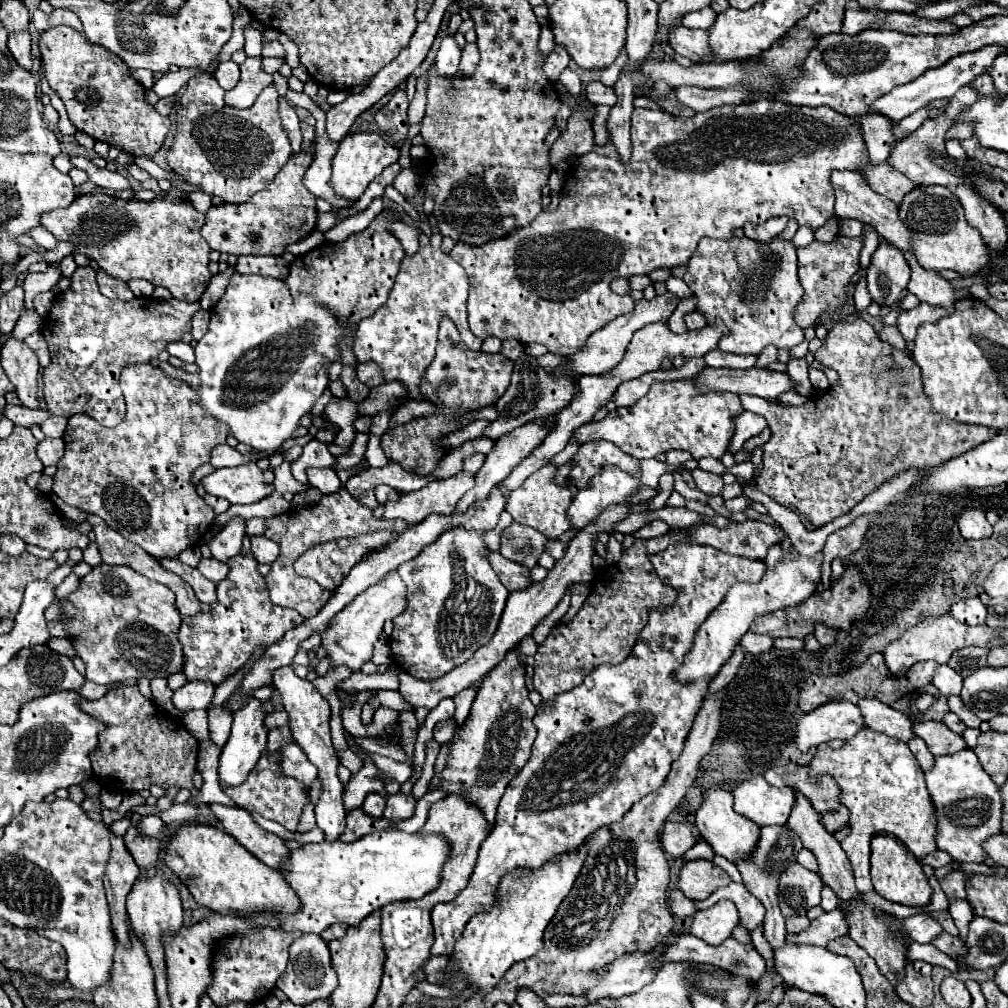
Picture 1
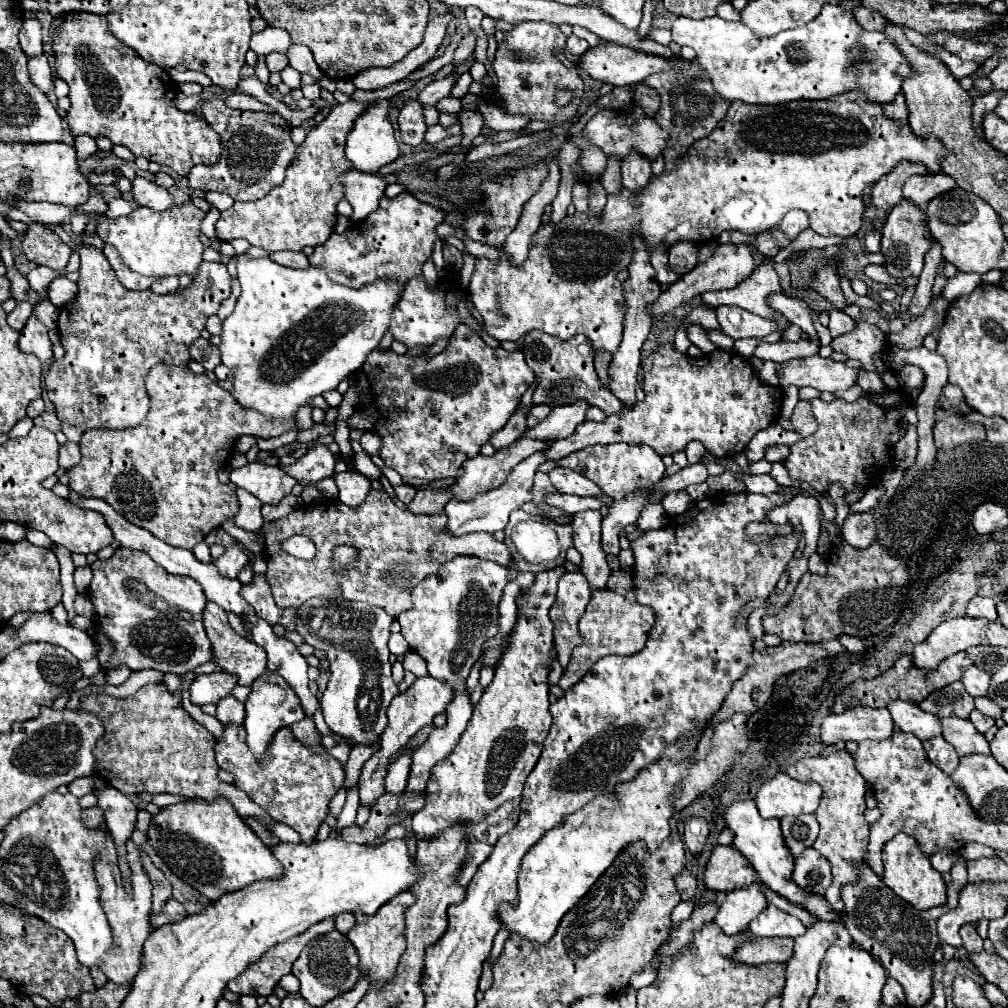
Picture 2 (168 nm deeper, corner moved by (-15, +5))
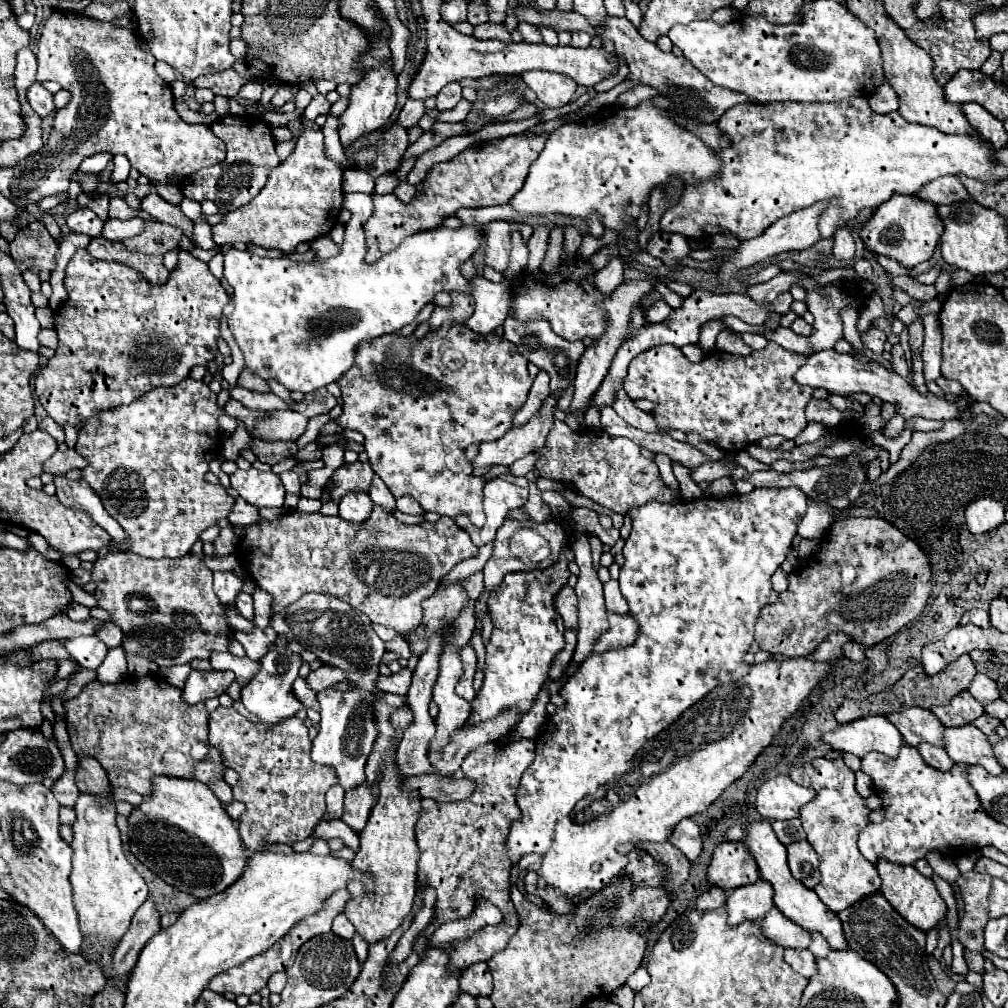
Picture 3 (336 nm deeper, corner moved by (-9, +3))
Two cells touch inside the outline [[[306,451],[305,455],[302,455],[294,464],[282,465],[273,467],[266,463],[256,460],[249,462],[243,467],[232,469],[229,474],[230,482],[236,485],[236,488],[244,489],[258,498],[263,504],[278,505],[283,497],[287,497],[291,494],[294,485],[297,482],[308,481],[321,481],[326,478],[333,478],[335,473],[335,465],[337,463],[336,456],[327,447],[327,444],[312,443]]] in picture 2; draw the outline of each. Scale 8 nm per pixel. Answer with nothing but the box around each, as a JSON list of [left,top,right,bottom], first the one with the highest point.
[[278,443,337,482],[229,460,297,505]]

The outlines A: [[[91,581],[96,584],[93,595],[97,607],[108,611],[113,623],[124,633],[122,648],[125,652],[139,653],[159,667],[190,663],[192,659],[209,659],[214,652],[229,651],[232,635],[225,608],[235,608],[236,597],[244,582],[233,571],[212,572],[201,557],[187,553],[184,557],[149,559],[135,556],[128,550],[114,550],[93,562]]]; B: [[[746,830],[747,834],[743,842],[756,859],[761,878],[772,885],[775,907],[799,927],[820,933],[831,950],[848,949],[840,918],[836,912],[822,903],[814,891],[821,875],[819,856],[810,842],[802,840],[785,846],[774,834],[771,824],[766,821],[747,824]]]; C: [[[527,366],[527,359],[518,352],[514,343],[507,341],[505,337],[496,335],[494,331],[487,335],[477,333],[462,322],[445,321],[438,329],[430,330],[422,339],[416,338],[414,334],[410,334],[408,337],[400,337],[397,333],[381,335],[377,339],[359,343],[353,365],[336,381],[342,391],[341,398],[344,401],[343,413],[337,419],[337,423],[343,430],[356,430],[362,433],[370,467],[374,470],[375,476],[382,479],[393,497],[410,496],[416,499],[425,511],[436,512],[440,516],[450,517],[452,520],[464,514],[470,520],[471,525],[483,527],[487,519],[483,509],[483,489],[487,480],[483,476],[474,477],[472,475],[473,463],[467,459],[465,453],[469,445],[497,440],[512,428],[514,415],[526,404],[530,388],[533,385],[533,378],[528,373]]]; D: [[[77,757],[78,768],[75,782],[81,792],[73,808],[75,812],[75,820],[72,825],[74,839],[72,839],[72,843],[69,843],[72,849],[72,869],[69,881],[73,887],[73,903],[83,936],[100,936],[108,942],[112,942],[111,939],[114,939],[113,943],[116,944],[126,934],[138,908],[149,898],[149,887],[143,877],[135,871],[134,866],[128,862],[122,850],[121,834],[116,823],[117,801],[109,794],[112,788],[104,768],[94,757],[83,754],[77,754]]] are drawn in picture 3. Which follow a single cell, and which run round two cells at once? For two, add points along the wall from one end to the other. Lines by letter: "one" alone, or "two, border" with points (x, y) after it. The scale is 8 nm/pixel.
A: two, border (213, 572), (212, 590), (225, 607)
B: two, border (786, 846), (786, 862), (791, 874), (806, 887), (813, 890)
C: one
D: two, border (81, 792), (98, 795), (108, 794)

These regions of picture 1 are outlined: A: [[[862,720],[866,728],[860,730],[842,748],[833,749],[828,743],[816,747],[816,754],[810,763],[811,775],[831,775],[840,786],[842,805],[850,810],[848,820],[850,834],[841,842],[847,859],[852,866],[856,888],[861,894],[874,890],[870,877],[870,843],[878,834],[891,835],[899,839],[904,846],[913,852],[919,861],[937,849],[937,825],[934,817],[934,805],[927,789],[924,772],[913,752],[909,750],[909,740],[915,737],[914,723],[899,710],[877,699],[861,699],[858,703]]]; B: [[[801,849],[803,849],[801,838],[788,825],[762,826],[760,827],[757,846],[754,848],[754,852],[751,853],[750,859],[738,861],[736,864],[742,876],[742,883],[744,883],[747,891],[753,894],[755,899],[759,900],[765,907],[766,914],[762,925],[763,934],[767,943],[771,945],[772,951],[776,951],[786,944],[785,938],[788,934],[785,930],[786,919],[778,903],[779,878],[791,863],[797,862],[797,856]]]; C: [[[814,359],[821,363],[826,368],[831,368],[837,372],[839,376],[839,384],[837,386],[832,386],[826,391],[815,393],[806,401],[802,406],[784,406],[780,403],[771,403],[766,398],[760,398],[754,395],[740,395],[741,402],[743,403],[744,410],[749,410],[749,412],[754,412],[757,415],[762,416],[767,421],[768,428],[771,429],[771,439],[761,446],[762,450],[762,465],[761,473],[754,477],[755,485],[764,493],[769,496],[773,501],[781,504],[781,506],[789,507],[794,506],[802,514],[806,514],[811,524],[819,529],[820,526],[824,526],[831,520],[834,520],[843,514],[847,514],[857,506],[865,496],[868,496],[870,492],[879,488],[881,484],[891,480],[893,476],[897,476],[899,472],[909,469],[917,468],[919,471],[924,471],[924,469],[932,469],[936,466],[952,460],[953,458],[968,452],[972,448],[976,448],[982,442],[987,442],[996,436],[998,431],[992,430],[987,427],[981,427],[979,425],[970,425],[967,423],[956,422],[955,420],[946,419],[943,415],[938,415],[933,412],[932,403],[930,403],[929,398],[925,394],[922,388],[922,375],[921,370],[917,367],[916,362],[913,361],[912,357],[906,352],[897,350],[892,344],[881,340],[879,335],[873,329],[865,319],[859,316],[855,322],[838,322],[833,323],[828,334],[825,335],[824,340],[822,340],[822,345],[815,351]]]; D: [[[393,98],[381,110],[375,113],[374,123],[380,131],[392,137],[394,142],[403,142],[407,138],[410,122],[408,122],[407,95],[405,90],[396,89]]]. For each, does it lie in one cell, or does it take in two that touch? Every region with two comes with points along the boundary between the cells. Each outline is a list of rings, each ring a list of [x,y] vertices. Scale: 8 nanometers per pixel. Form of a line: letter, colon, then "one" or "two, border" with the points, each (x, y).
A: two, border (866, 727), (887, 735), (907, 743)
B: one
C: one
D: one

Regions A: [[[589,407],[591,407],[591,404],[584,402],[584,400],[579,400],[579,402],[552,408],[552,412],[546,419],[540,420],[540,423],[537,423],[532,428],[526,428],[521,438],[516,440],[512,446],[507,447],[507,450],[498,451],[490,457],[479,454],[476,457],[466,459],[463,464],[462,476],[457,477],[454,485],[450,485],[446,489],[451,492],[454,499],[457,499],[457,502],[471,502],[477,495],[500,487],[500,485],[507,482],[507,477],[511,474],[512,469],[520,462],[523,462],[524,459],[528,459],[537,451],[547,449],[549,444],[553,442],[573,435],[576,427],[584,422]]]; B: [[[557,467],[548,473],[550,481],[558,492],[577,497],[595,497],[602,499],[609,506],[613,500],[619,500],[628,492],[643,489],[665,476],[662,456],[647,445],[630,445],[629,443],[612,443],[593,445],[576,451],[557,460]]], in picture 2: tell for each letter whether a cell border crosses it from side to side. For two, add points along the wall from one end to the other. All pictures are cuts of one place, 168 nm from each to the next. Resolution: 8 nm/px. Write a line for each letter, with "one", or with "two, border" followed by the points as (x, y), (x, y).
A: two, border (521, 438), (531, 437), (549, 443)
B: two, border (558, 466), (566, 466), (587, 476), (613, 499)

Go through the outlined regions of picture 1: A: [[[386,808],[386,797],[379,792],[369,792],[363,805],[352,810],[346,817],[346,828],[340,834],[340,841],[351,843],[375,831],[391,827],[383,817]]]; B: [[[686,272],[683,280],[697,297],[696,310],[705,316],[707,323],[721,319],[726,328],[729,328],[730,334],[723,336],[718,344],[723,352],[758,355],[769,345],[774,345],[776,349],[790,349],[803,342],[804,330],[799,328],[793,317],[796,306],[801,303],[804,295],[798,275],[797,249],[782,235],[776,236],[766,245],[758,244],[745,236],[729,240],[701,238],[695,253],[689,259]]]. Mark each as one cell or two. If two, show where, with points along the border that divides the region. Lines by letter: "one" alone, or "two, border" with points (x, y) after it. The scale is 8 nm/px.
A: two, border (359, 807), (373, 817), (382, 817)
B: one

